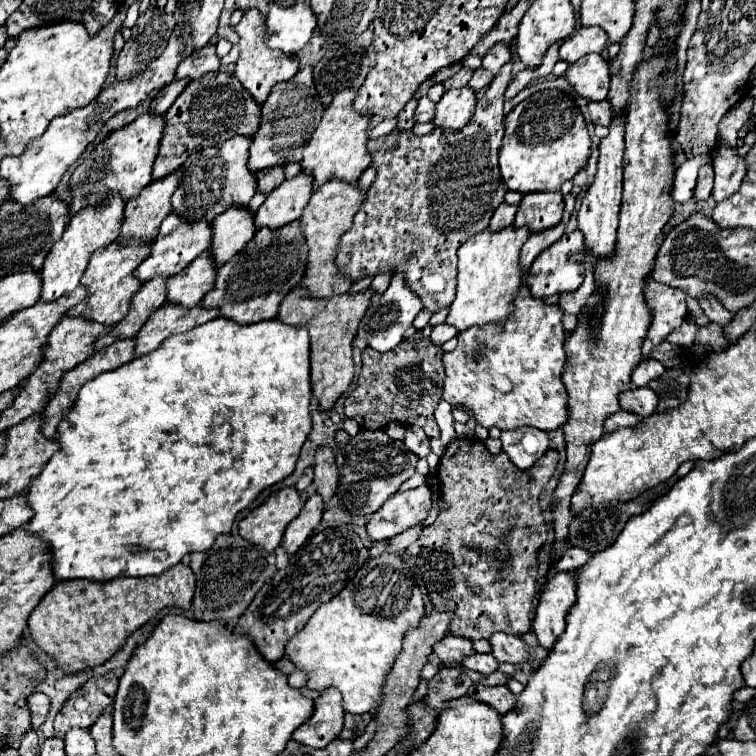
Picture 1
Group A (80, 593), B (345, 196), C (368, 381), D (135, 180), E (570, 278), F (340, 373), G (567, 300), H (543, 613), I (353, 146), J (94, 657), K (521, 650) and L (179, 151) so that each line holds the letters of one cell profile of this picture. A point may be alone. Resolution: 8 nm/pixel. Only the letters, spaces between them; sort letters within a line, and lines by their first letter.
A J
B
C
D
E
F
G
H
I
K
L

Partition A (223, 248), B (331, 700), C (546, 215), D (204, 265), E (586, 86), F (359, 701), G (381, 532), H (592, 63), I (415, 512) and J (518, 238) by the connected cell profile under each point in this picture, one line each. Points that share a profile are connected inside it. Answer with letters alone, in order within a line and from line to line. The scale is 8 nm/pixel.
A
B
C
D
E H
F
G I
J

